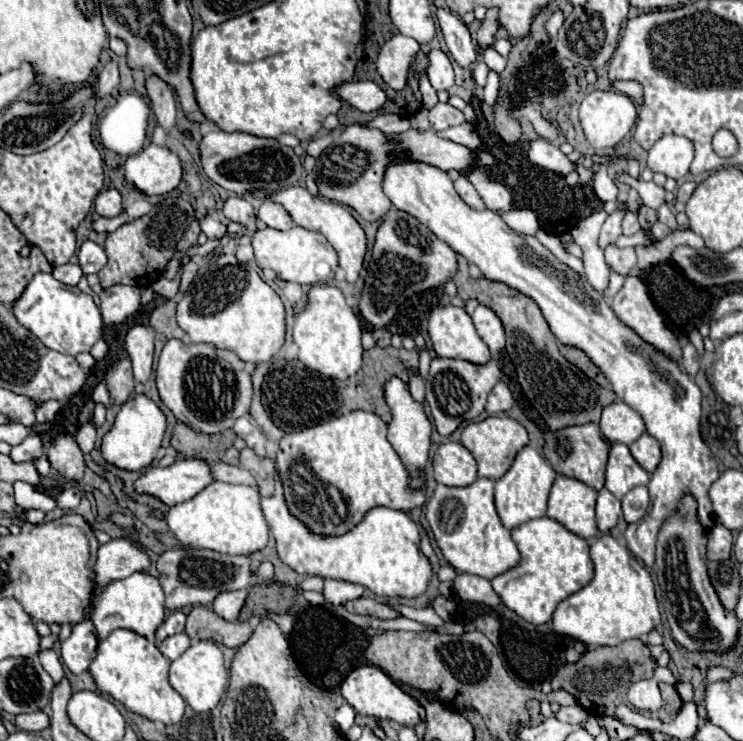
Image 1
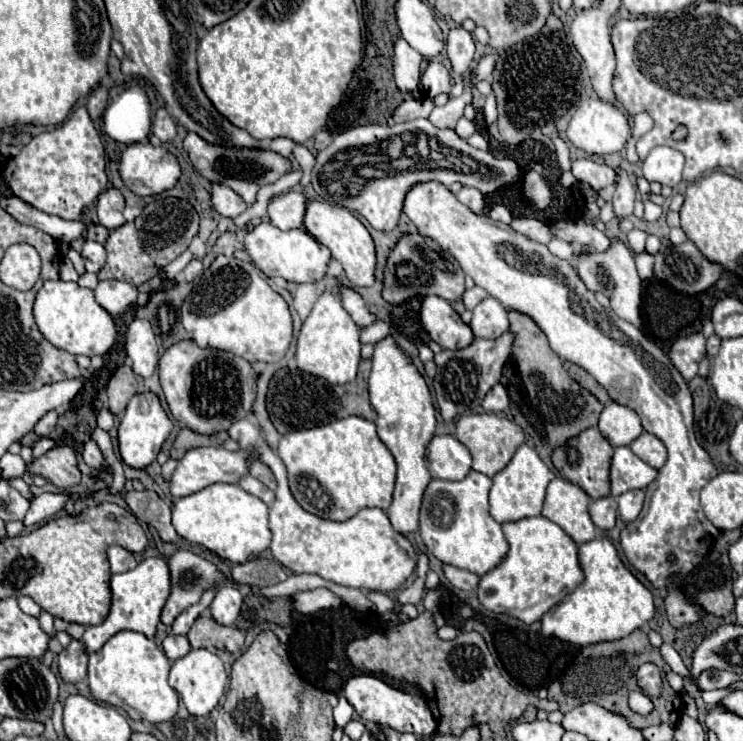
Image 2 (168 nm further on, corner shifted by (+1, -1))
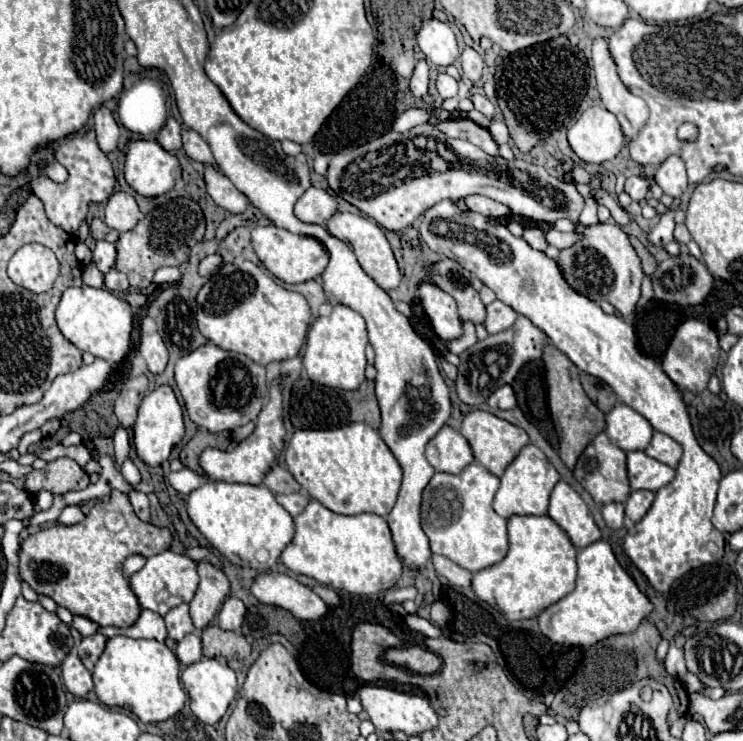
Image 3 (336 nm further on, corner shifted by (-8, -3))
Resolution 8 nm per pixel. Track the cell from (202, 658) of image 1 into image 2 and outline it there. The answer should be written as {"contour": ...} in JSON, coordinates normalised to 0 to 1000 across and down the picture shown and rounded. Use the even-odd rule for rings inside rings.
{"contour":[[[257,876],[249,887],[233,892],[230,897],[227,924],[241,935],[257,965],[281,965],[300,941],[303,922],[308,922],[308,914],[303,908],[300,892],[281,876]]]}

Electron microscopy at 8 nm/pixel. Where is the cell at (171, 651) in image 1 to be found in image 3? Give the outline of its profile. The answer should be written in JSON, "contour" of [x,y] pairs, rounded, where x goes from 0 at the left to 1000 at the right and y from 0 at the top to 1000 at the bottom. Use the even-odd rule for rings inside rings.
{"contour":[[[253,854],[253,857],[240,868],[237,887],[240,887],[240,892],[248,895],[248,897],[258,897],[258,895],[269,892],[269,889],[272,889],[272,865],[269,865],[269,857],[266,857],[266,854]]]}

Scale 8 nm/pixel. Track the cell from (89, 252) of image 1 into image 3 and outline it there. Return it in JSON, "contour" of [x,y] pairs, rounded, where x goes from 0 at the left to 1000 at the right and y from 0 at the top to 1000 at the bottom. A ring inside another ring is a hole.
{"contour":[[[129,325],[129,333],[124,339],[127,344],[127,358],[137,366],[137,368],[145,368],[153,355],[156,355],[156,333],[153,328],[145,328],[145,325]]]}

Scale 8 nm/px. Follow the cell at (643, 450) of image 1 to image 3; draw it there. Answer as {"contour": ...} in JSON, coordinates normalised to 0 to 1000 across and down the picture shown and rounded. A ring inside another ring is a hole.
{"contour":[[[880,584],[878,595],[872,598],[872,603],[867,606],[875,617],[886,619],[888,625],[896,625],[899,630],[910,630],[915,617],[918,617],[918,601],[913,595],[907,595],[904,590],[899,590],[896,584]]]}

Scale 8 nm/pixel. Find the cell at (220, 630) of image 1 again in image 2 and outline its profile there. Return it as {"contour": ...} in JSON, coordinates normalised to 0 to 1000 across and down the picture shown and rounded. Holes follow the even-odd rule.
{"contour":[[[276,830],[262,835],[252,860],[260,876],[287,873],[287,876],[306,876],[308,881],[322,879],[330,868],[330,857],[319,846],[295,843],[287,833],[276,833]]]}

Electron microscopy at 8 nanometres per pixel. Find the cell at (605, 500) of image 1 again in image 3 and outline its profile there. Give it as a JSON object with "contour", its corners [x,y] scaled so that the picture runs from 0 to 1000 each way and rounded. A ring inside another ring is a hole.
{"contour":[[[818,679],[810,684],[813,703],[821,714],[834,714],[840,709],[840,682],[837,679]]]}

